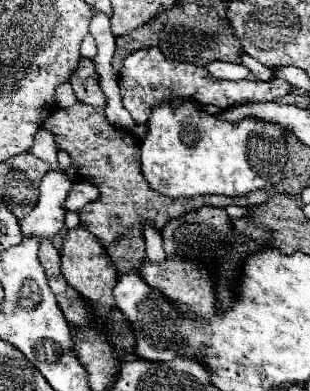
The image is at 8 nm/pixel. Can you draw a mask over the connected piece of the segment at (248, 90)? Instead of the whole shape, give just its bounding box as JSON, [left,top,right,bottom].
[119,48,289,124]

